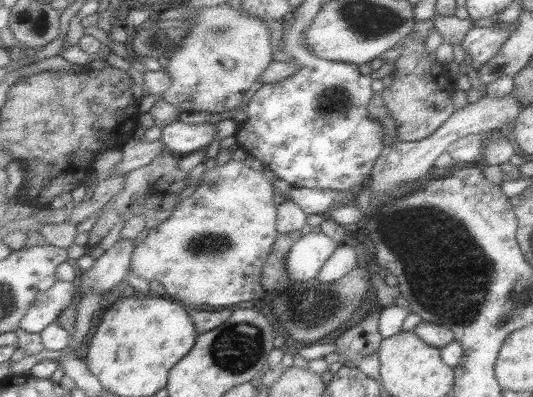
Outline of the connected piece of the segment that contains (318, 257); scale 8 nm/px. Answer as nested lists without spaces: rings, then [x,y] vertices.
[[[319,232],[309,233],[293,242],[285,258],[285,271],[289,281],[301,283],[315,279],[325,260],[331,256],[338,243]]]

